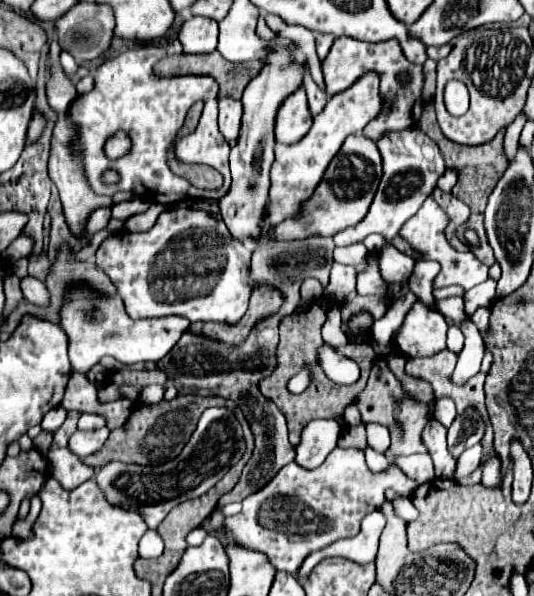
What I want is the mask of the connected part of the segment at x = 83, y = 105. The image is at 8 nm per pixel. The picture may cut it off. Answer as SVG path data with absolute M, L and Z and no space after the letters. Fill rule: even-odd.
M142 46L124 52L114 60L104 62L94 72L92 92L78 96L70 106L72 120L80 124L78 144L82 146L84 152L86 176L96 194L114 196L118 190L126 190L148 202L176 204L188 198L220 198L230 188L230 170L228 170L230 146L218 127L218 84L212 76L156 78L154 66L164 54L166 50L160 50L156 46ZM196 100L204 102L204 112L196 132L178 142L172 142L176 138L176 132L184 124L186 112ZM120 128L130 134L132 150L130 154L118 160L110 160L104 156L104 142ZM170 144L176 146L176 154L182 162L206 164L218 170L224 176L224 184L218 190L200 190L194 188L188 180L172 174L166 164ZM102 168L116 170L120 180L116 184L102 184Z

